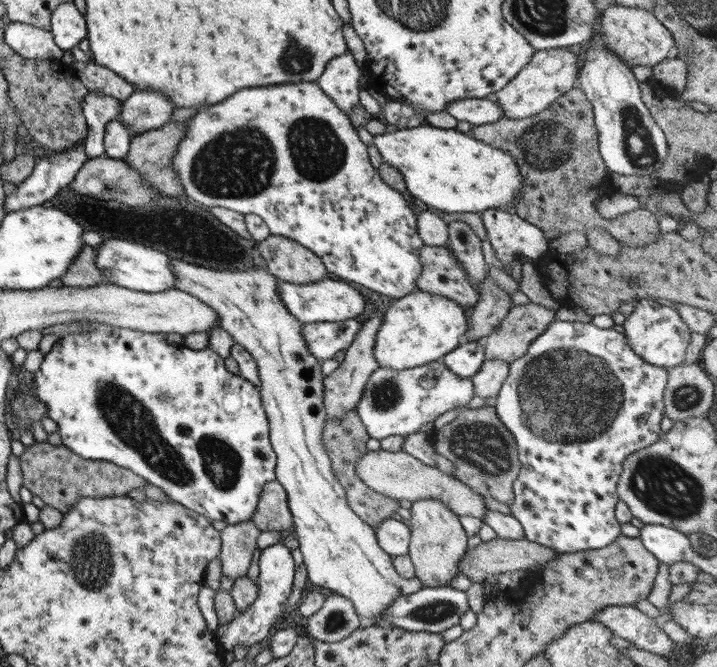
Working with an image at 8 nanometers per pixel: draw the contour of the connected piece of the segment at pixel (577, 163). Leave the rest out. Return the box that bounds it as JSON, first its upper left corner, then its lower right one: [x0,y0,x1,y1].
[472,85,660,247]

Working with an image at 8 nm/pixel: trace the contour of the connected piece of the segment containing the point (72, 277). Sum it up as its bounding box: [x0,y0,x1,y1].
[61,245,104,287]

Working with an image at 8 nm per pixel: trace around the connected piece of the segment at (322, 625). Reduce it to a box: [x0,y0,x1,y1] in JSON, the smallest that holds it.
[306,591,363,642]

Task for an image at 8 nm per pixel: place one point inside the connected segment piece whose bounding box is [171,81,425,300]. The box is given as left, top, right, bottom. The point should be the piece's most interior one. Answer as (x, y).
(288, 154)

